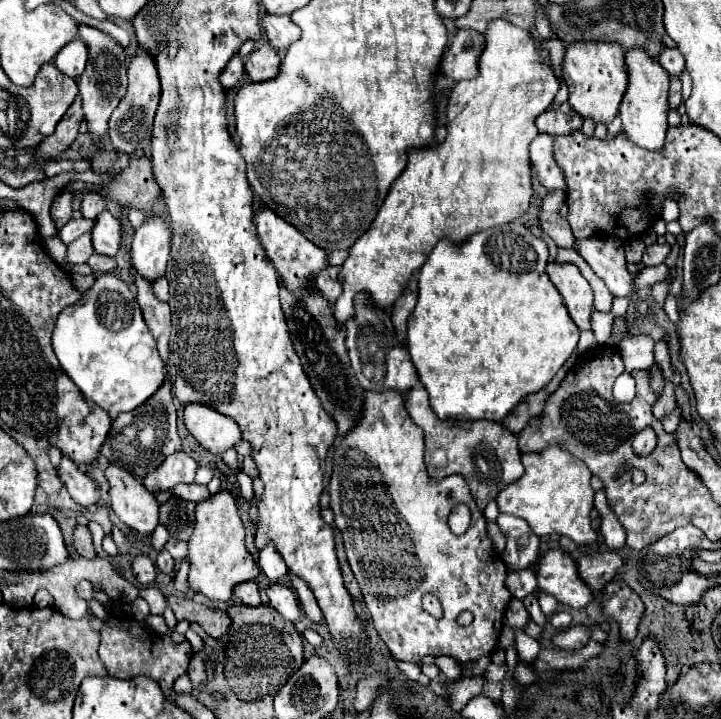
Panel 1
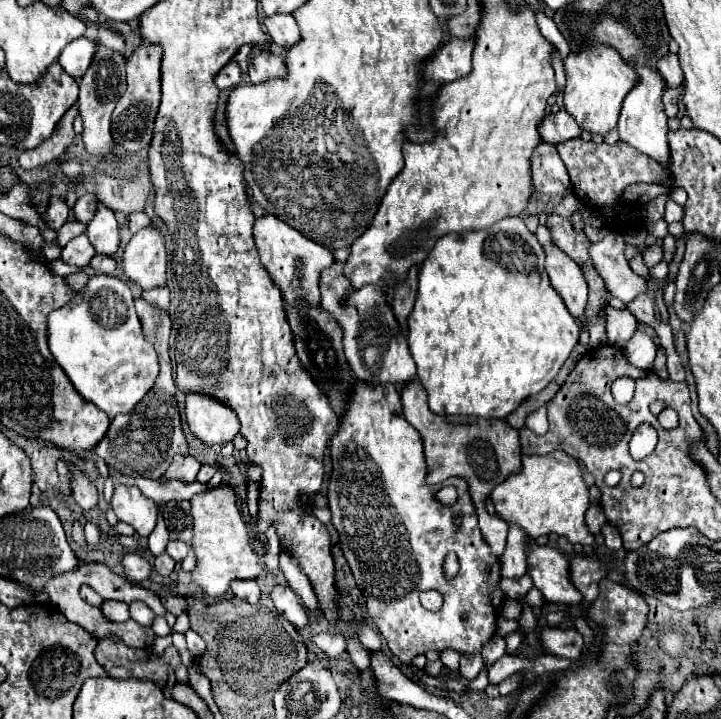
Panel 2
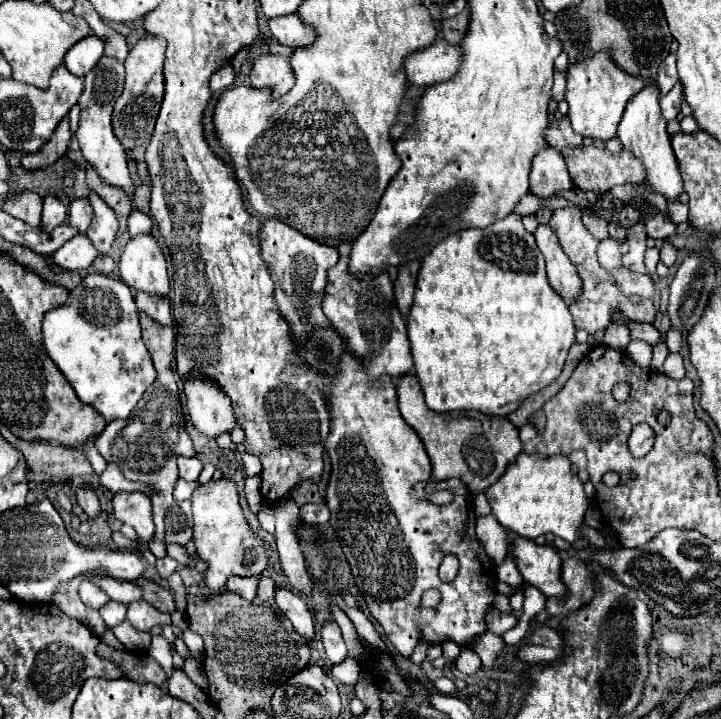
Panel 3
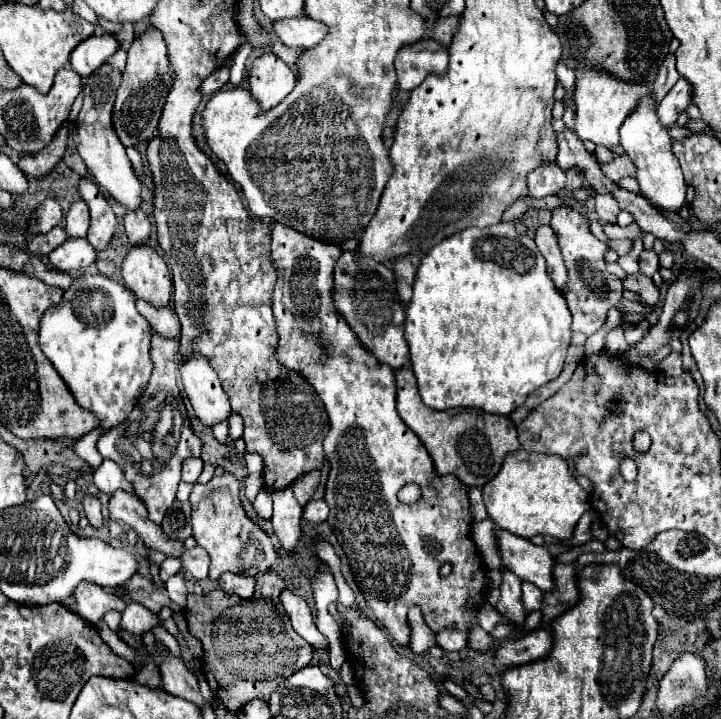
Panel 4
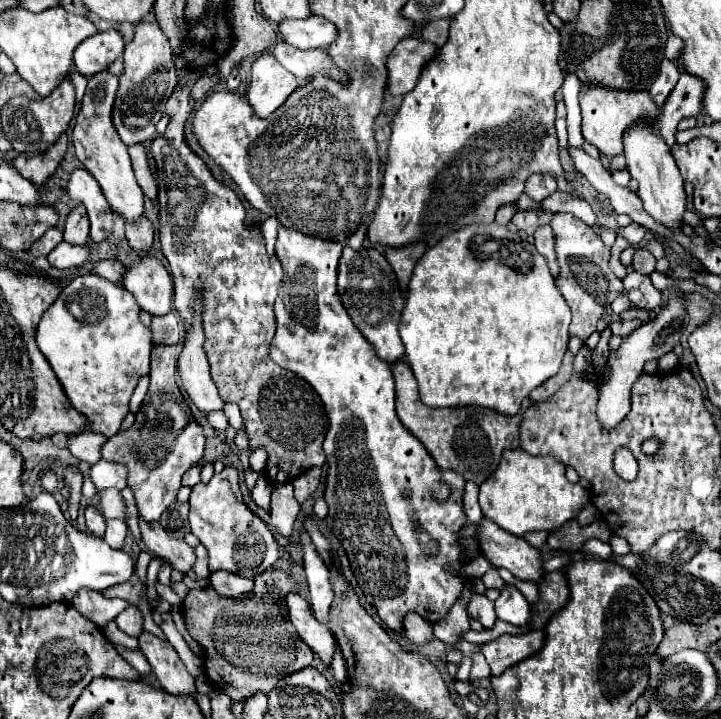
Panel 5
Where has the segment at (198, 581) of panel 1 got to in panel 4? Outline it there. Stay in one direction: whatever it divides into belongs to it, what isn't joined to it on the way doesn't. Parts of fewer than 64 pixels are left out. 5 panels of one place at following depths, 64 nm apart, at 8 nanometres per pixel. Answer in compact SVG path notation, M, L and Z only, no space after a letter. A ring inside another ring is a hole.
M226 474L214 476L208 484L196 484L192 494L192 530L198 546L210 556L210 580L218 582L224 572L240 576L260 576L276 560L270 538L246 516L238 492L226 486Z

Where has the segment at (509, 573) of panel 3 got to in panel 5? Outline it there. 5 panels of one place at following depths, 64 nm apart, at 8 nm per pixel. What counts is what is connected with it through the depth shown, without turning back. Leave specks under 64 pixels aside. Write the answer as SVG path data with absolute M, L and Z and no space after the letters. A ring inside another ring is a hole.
M506 584L500 590L500 598L494 602L496 606L496 616L504 622L510 622L514 626L524 626L528 624L530 618L530 604L526 602L526 598L522 596L522 592L512 586Z

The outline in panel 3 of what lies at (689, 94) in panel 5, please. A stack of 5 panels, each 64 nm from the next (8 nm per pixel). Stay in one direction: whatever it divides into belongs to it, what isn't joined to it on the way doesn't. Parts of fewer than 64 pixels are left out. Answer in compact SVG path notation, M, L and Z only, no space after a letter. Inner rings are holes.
M676 84L676 88L672 88L660 100L662 114L666 116L666 120L674 120L680 114L680 104L682 104L682 84Z

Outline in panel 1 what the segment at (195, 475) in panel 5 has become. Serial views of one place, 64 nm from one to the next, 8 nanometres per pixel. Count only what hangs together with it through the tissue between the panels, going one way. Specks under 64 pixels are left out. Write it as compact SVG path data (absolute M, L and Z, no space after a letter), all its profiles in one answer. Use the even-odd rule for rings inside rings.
M174 452L172 456L166 456L164 462L150 474L144 476L144 486L150 494L156 492L168 492L176 484L192 484L198 464L184 452Z

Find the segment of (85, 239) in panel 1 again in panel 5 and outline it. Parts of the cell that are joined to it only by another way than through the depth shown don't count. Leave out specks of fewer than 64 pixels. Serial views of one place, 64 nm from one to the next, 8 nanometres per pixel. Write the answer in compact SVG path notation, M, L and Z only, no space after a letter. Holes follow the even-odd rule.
M60 242L50 254L48 254L48 262L54 268L66 270L66 268L80 268L90 260L90 248L88 244L78 246L78 244L68 244L68 242Z

